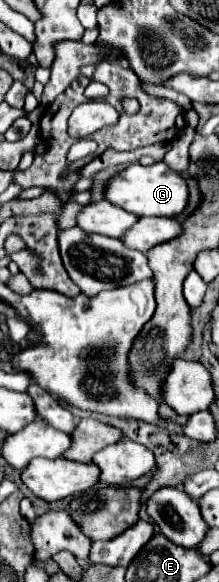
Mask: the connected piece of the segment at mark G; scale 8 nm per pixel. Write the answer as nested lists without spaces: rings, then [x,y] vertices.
[[[131,163],[127,169],[107,181],[105,199],[137,217],[173,217],[187,205],[187,183],[179,173],[163,163],[153,163],[149,167]]]

